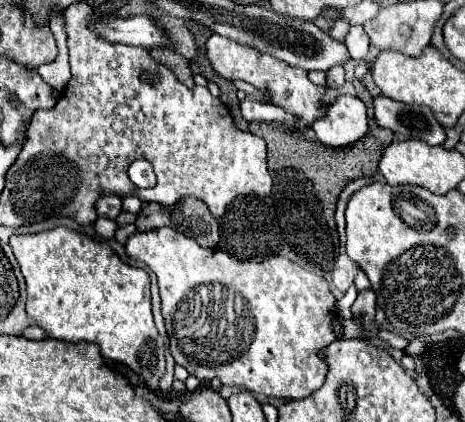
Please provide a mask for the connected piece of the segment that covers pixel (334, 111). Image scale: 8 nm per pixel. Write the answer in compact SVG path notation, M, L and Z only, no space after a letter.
M343 95L327 107L327 115L311 125L315 137L329 147L343 147L359 141L369 131L367 107L359 97Z

